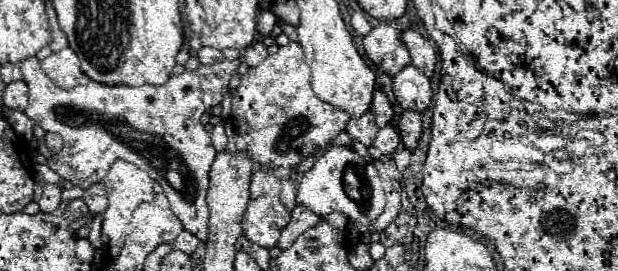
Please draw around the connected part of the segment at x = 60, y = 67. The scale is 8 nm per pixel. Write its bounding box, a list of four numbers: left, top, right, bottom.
[41,47,83,89]

